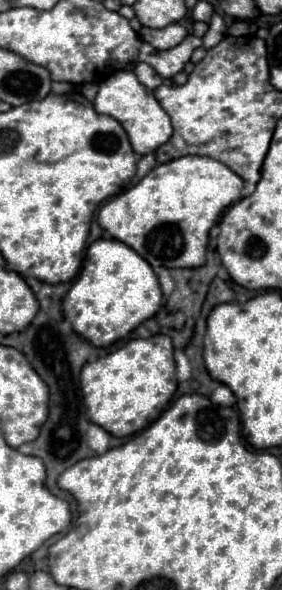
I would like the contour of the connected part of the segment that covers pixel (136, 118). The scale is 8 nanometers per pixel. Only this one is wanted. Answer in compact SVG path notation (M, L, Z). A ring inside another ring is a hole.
M130 70L114 72L112 76L108 76L102 82L102 86L96 94L96 100L94 100L94 110L116 118L124 126L124 130L128 132L128 138L132 142L134 152L140 156L154 152L158 146L168 142L168 138L172 136L172 124L170 124L168 114L162 110L162 106L154 98L154 92L148 90L146 86L142 86L138 82L136 74Z

